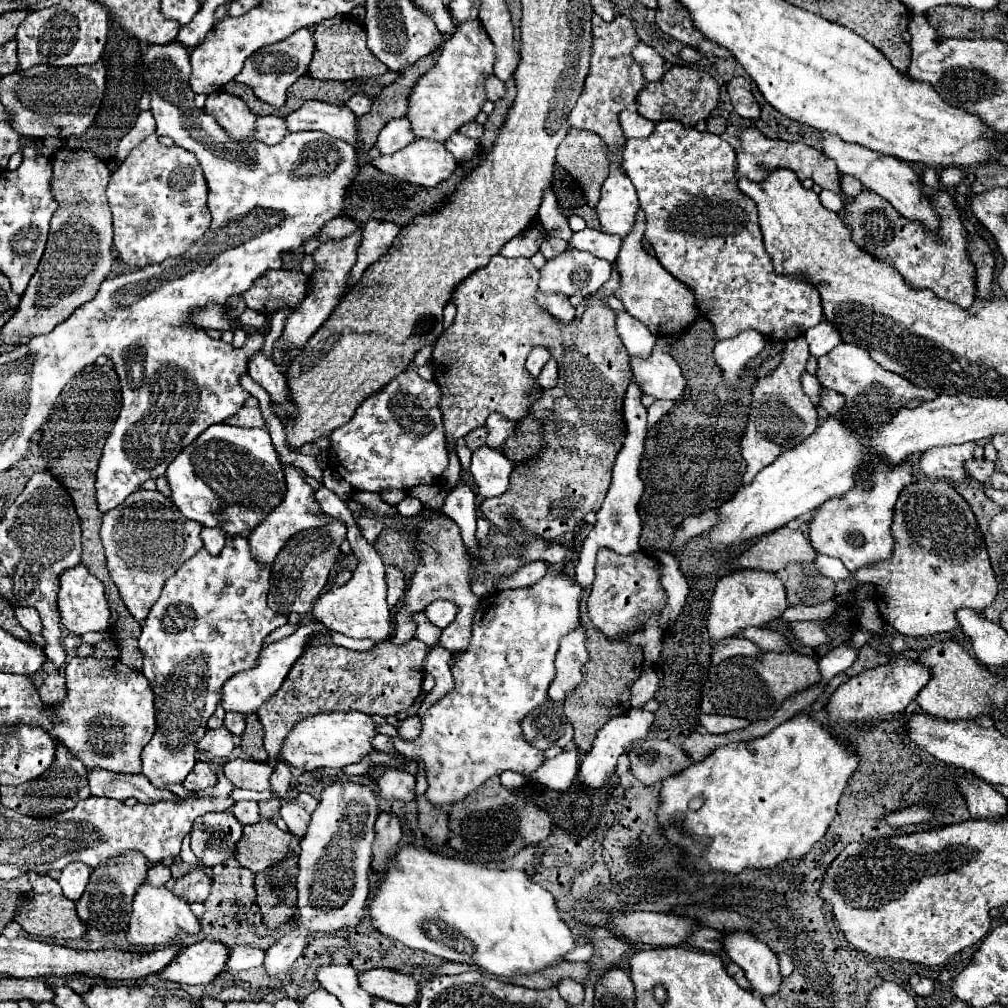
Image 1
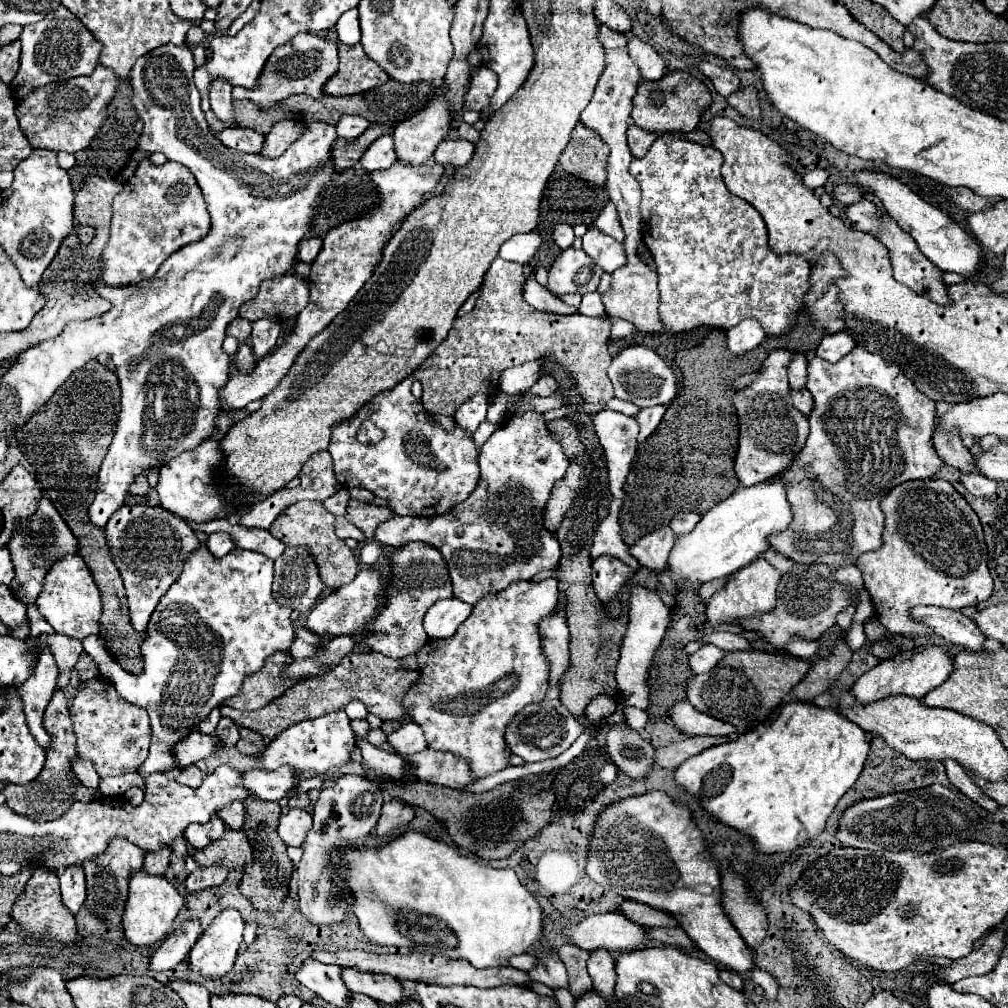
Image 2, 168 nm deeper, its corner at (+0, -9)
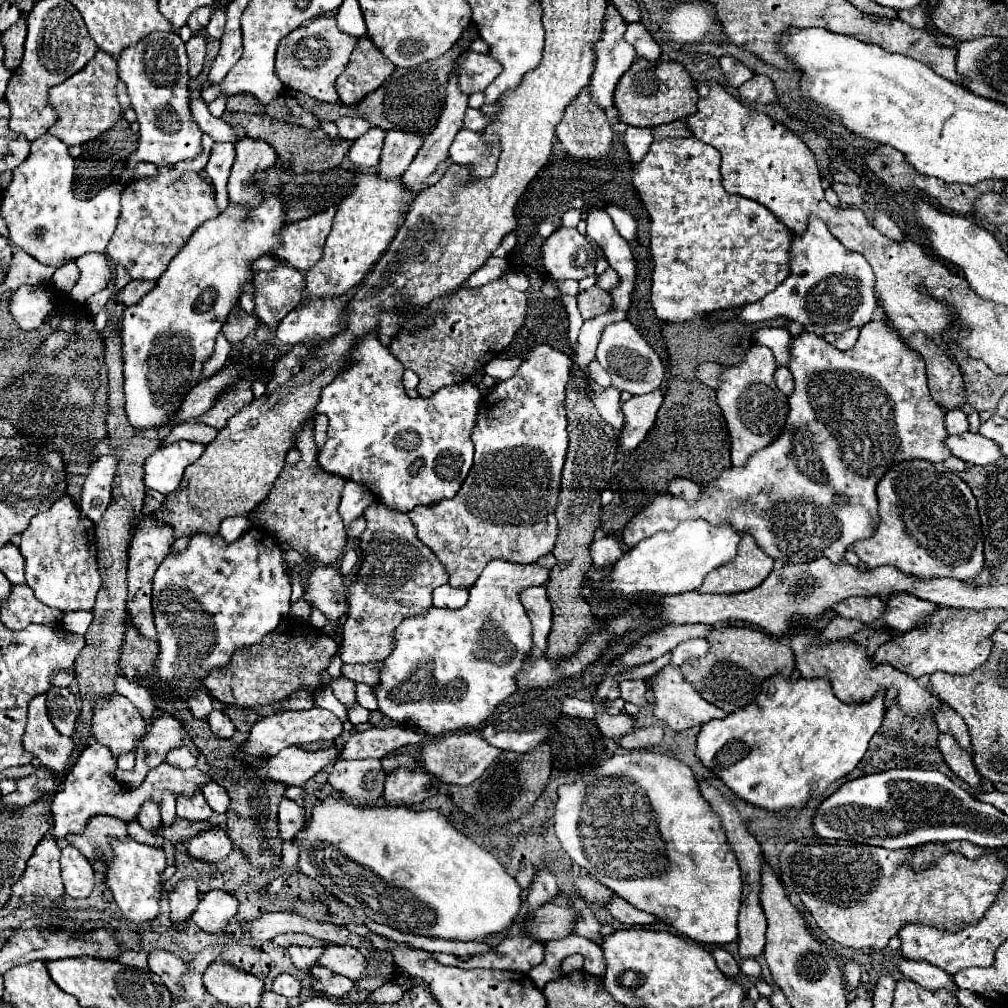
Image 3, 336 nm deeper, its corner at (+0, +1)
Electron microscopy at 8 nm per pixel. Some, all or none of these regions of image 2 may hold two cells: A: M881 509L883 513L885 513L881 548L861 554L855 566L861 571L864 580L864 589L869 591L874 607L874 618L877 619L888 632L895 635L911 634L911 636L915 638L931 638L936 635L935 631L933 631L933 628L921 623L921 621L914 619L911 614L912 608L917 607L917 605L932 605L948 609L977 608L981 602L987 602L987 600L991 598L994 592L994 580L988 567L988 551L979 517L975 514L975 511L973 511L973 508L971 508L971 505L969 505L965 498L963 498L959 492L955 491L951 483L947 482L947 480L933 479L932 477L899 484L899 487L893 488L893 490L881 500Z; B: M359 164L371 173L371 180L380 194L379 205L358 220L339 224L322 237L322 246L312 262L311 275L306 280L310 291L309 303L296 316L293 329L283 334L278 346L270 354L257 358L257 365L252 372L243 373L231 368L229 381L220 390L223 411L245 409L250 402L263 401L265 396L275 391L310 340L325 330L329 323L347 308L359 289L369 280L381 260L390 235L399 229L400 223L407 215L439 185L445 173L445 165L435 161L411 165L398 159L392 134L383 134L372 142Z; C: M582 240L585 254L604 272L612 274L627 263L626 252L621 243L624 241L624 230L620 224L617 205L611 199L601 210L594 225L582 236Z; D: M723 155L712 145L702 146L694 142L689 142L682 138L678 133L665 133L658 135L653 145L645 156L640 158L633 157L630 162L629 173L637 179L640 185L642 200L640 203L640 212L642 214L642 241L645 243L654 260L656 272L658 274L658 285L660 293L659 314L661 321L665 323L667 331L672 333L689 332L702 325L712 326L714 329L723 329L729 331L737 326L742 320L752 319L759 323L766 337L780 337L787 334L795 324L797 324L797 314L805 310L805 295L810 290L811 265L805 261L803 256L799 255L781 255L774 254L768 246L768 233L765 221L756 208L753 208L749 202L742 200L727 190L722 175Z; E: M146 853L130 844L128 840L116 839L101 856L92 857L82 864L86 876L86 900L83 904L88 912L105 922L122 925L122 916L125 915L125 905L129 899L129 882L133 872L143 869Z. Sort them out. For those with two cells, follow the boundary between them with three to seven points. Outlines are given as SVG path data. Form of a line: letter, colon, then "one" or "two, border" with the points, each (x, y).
A: one
B: two, border (397, 158), (389, 167), (370, 172)
C: two, border (593, 226), (613, 236), (620, 242)
D: one
E: one

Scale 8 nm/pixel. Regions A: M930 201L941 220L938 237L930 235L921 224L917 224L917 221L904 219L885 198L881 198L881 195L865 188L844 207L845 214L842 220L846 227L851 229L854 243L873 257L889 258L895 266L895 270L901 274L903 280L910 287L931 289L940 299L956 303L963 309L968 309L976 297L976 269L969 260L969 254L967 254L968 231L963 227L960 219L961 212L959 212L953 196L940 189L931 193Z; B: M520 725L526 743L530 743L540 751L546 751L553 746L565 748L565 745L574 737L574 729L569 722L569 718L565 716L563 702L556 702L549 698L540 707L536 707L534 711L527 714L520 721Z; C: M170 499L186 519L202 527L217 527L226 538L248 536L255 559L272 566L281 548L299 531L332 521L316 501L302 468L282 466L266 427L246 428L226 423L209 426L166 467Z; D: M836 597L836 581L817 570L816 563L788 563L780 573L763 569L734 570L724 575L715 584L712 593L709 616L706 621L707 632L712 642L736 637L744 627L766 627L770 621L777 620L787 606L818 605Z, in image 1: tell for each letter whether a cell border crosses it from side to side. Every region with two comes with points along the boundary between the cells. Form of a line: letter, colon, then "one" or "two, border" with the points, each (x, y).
A: one
B: one
C: two, border (284, 466), (285, 492), (282, 501), (247, 535)
D: two, border (779, 573), (778, 575), (782, 580), (788, 605)

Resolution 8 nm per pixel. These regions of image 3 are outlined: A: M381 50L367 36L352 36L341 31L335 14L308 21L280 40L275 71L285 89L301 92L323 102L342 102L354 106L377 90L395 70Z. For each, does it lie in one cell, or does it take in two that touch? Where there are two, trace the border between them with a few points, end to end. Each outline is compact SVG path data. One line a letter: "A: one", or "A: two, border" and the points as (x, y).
A: two, border (359, 37), (344, 69), (335, 80), (335, 89), (340, 100)

